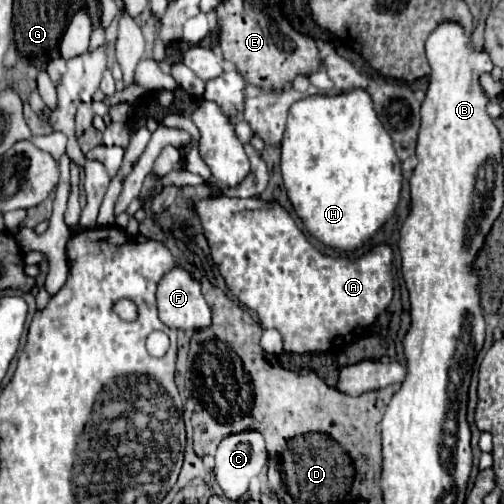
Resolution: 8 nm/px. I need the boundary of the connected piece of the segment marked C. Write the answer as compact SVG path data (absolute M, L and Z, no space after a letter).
M244 429L244 431L230 433L228 437L224 437L216 451L216 481L220 483L224 495L232 501L240 499L246 493L250 479L258 475L260 469L264 467L266 459L268 459L268 451L266 451L264 437L260 431Z

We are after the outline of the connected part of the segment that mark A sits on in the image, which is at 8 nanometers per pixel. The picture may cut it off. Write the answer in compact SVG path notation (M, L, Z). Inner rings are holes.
M212 197L198 203L198 215L211 257L218 265L228 289L258 313L262 327L278 329L284 351L288 353L322 353L330 351L336 339L350 335L354 329L370 327L376 317L390 305L394 295L392 249L386 243L372 247L356 259L330 257L320 253L298 229L292 215L278 201L262 201L260 197Z

